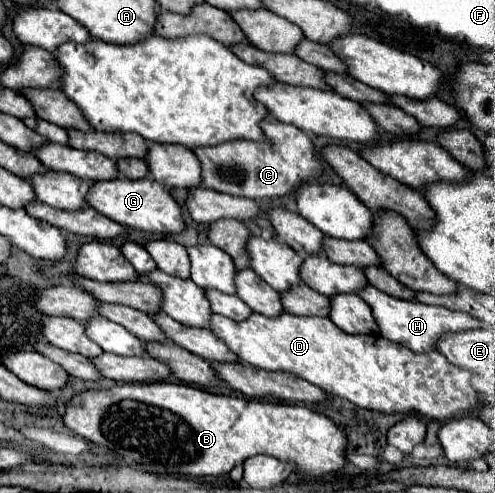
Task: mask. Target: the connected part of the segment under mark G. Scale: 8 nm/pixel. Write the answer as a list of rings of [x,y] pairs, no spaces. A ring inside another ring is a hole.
[[[118,176],[108,182],[104,180],[92,182],[88,190],[88,206],[128,228],[154,232],[154,234],[178,234],[184,230],[182,210],[178,202],[170,196],[170,192],[162,184],[158,184],[152,178],[128,180],[128,178]]]

